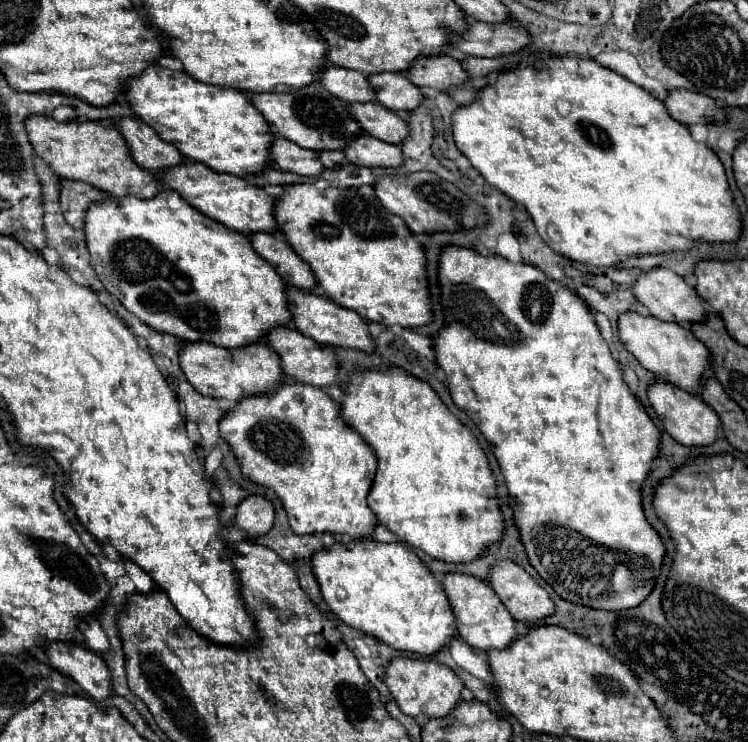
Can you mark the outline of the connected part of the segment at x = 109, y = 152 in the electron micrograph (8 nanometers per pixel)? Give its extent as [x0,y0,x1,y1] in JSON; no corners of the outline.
[26,115,160,199]

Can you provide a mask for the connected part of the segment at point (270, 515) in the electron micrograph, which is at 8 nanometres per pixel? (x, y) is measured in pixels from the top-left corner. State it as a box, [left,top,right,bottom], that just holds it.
[234,495,274,537]

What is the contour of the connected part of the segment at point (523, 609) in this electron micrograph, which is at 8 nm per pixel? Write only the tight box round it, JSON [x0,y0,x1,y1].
[490,559,556,621]

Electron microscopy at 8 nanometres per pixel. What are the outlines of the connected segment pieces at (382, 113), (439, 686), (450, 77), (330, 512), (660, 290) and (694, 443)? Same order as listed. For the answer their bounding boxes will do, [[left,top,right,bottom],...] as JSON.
[[350,103,406,145],[386,657,464,719],[408,55,468,91],[220,383,378,539],[634,267,708,323],[648,381,720,447]]

